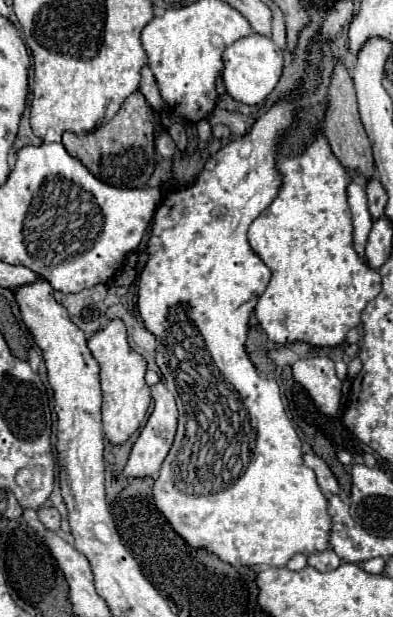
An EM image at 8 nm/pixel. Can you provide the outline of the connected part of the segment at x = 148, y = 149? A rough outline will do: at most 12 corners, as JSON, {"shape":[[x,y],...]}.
{"shape":[[135,91],[109,123],[63,145],[99,181],[143,189],[155,121]]}

